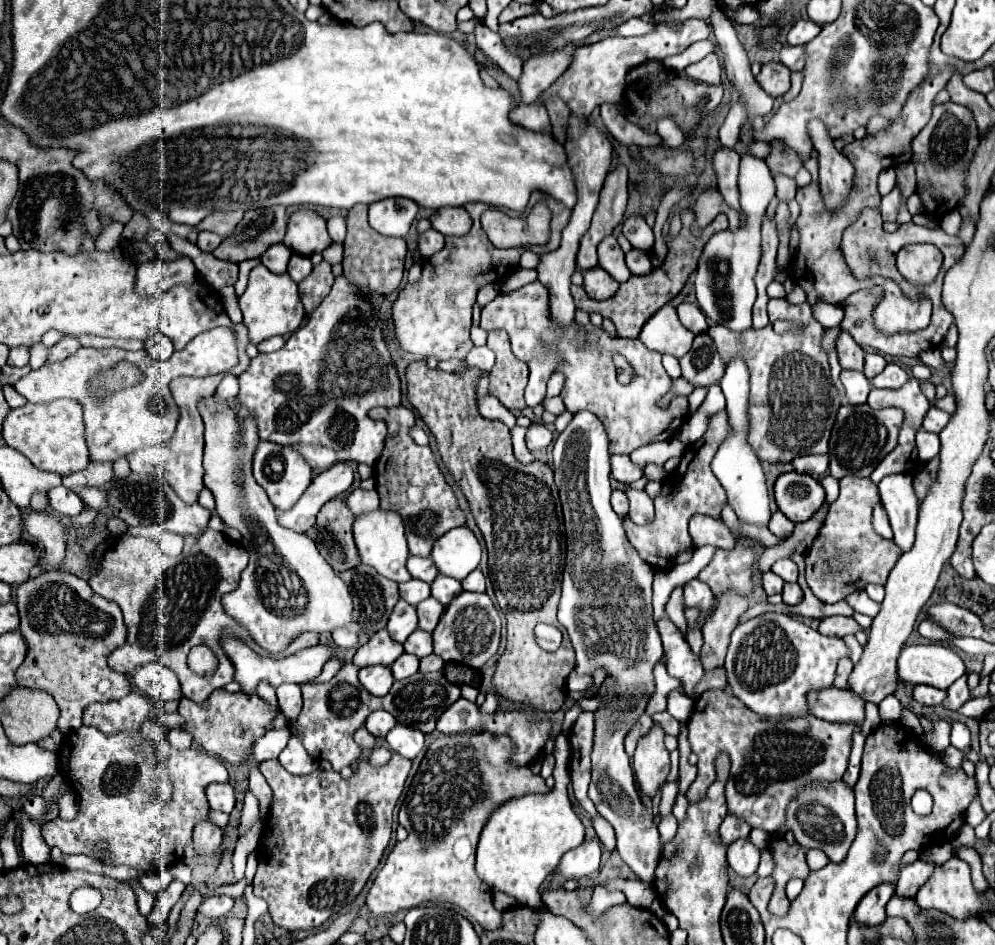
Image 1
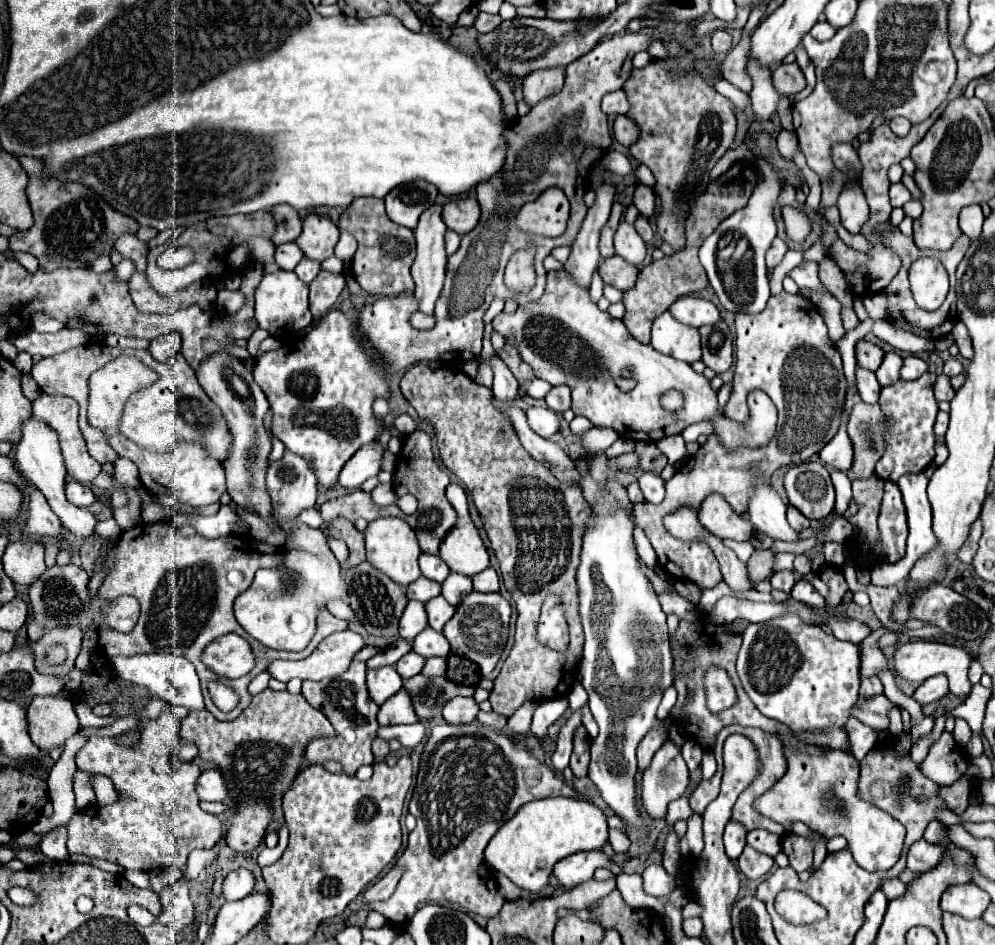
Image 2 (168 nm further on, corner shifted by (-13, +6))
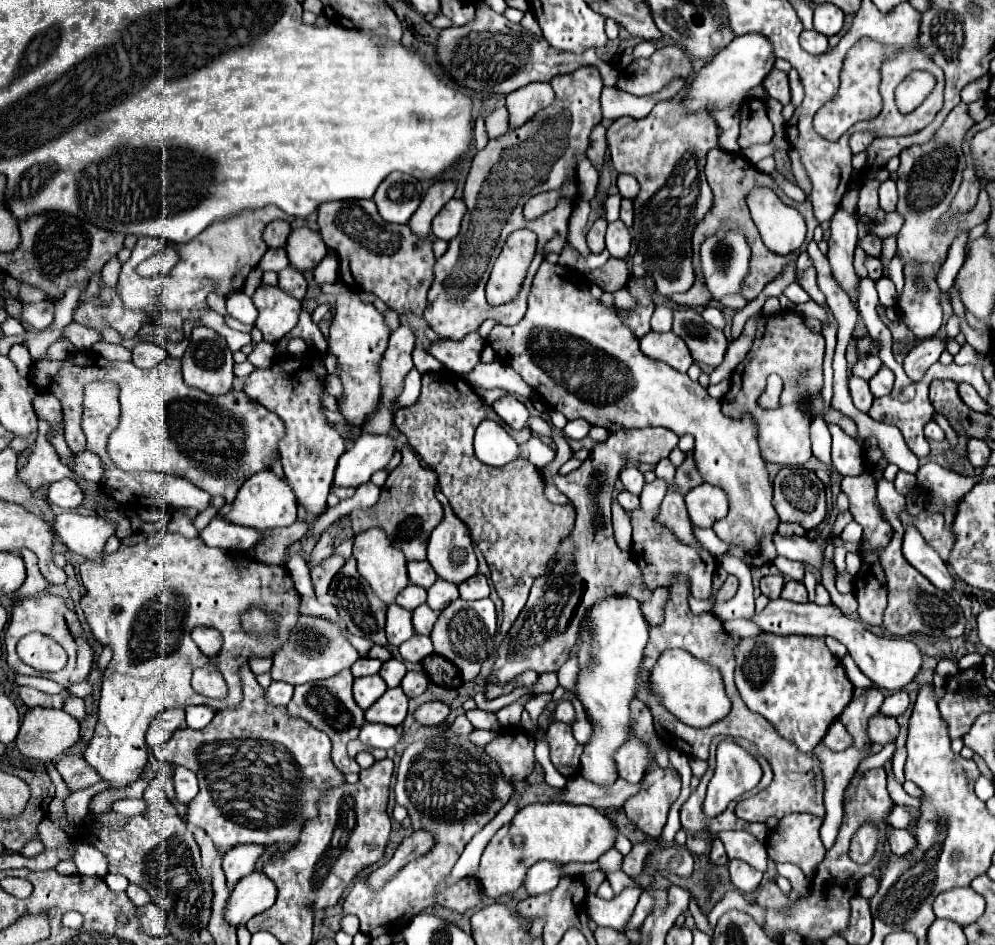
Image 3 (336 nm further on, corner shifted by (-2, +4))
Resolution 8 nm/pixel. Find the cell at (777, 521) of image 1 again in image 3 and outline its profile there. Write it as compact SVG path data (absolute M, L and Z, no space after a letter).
M781 522L779 528L777 528L777 532L781 536L805 536L807 534L807 530L801 528L799 524L787 524L787 522Z

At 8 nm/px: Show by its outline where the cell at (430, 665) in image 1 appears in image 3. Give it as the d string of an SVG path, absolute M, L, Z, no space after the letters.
M407 672L401 682L401 688L409 698L421 696L427 688L427 676L423 672Z

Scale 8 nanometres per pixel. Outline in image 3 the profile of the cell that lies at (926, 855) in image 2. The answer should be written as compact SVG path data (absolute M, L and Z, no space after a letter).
M893 828L887 840L889 840L891 852L897 854L897 856L903 856L903 854L907 854L907 852L911 852L915 848L915 838L913 838L913 834L909 830Z

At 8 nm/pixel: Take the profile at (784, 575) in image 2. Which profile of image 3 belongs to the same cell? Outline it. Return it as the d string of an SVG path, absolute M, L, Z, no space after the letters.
M781 574L777 576L765 576L761 578L761 592L767 596L767 598L779 598L781 590L783 590L783 584L785 584L785 578Z

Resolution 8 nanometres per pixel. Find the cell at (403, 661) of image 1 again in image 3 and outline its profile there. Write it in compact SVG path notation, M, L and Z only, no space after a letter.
M393 658L393 660L387 660L387 662L383 664L383 668L379 670L379 676L385 680L385 684L387 684L389 688L395 688L395 686L401 684L405 672L407 672L407 670L405 670L405 664Z

